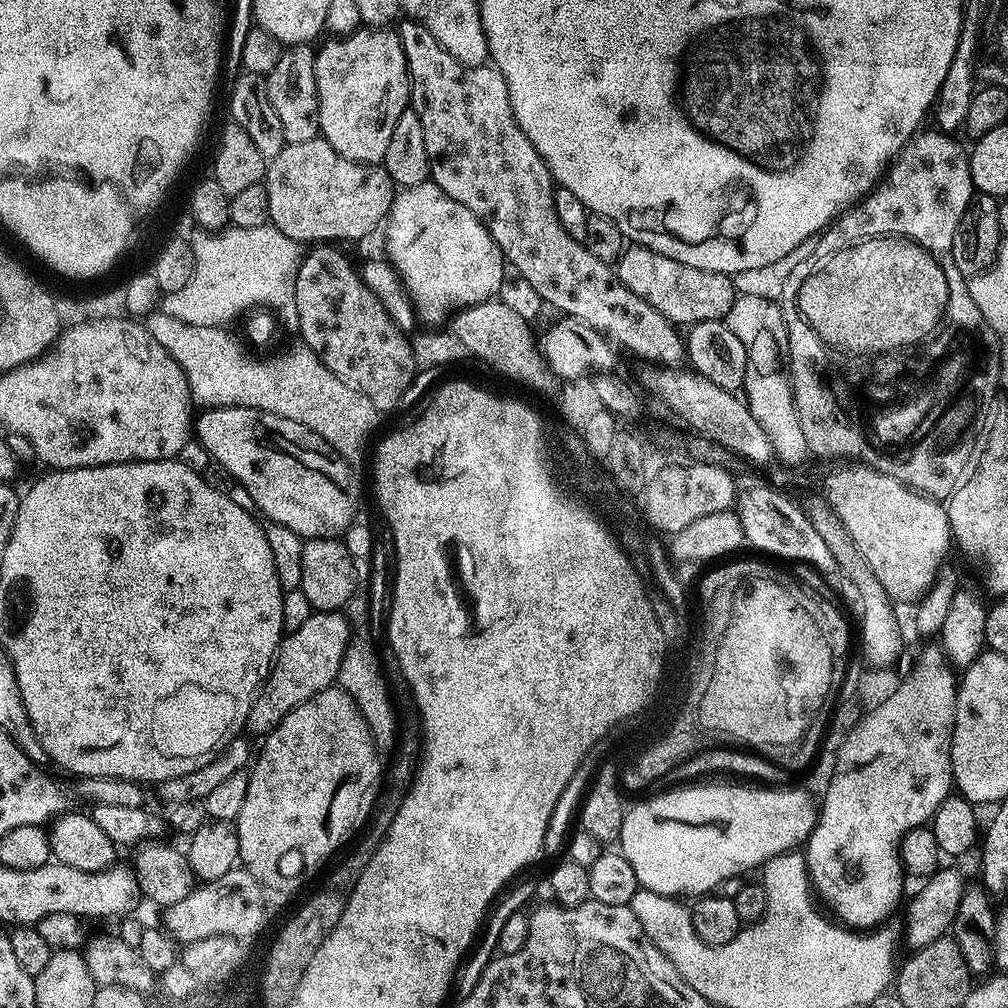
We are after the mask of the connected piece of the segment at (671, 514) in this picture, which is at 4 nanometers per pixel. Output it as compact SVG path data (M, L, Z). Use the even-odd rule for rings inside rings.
M694 462L677 476L661 477L649 500L652 520L661 526L661 533L665 528L673 528L675 532L680 532L700 518L731 509L737 503L738 487L736 488L735 478L726 469L727 467L711 462Z

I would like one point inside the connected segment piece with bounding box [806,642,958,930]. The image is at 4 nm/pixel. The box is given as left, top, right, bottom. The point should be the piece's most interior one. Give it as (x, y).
(894, 769)

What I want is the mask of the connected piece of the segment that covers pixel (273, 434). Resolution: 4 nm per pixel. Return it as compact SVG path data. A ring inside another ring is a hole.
M208 408L201 412L204 413L194 420L195 439L197 436L201 446L248 491L261 517L268 516L264 518L271 523L290 526L304 540L343 537L361 511L360 480L356 477L359 475L314 430L302 426L302 422L259 412L257 408Z

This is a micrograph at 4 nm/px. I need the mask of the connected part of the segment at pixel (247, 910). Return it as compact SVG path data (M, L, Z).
M237 866L222 878L210 880L193 887L182 902L174 902L163 909L163 927L168 934L183 945L190 945L211 936L252 936L264 924L268 908L264 905L266 889L243 867Z

